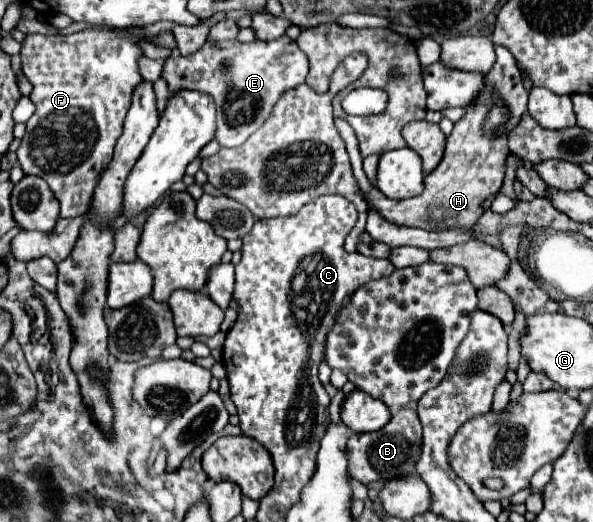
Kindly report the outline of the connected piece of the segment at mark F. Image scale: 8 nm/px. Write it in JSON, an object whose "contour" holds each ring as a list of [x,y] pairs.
{"contour":[[[93,29],[91,31],[79,31],[73,35],[25,35],[25,41],[21,43],[21,61],[23,61],[21,69],[23,69],[25,77],[29,79],[29,83],[33,85],[31,101],[35,103],[35,113],[27,121],[27,133],[25,133],[21,147],[17,151],[17,159],[19,159],[19,165],[25,171],[25,175],[39,175],[47,181],[47,185],[51,187],[51,191],[55,193],[55,197],[61,203],[61,217],[77,217],[79,213],[87,213],[87,209],[93,203],[95,187],[97,187],[103,171],[109,167],[115,143],[121,137],[123,121],[125,121],[125,115],[127,115],[129,105],[131,105],[131,93],[133,93],[135,85],[141,81],[141,75],[137,69],[139,55],[141,55],[141,49],[137,45],[137,37],[133,37],[129,33],[111,33],[111,31],[93,31]]]}

